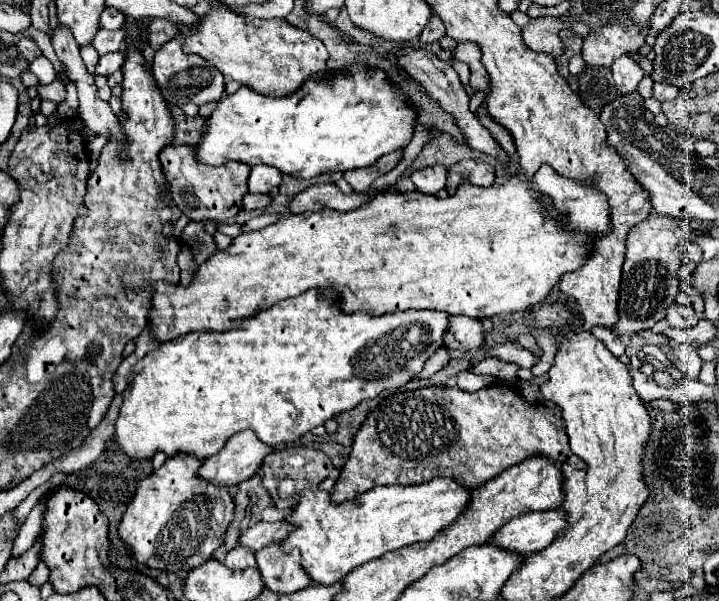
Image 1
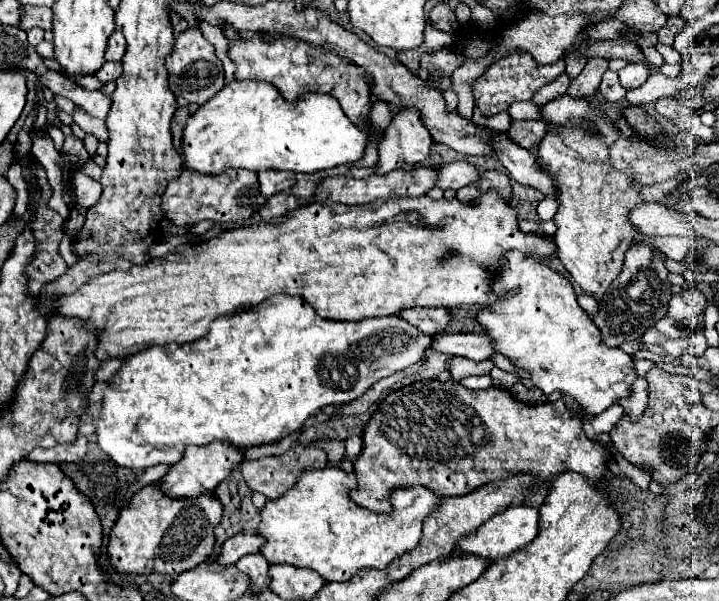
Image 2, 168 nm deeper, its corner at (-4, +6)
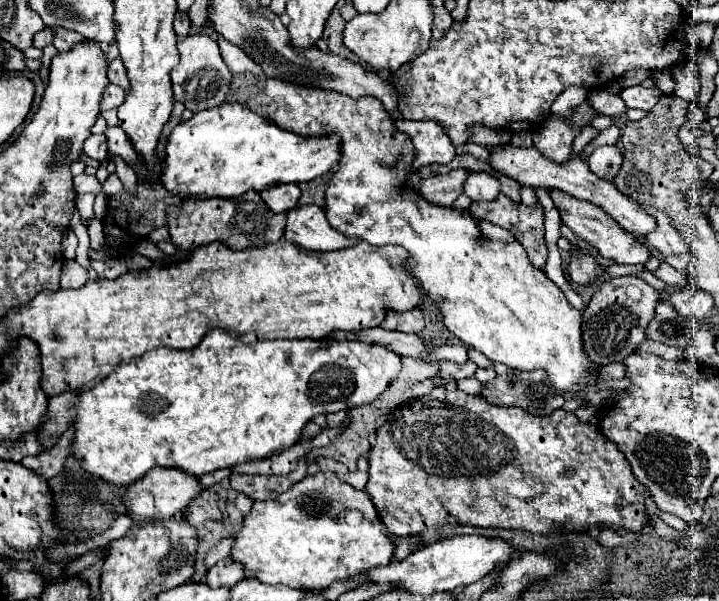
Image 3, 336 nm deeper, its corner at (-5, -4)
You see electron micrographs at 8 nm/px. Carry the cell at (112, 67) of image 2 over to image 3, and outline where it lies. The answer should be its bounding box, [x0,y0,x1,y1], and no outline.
[100,84,126,112]

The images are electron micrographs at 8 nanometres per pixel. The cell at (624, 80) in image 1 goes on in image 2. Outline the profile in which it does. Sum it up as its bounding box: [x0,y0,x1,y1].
[617,64,649,90]

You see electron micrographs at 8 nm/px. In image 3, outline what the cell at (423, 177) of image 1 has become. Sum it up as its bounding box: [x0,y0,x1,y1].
[464,172,500,200]

